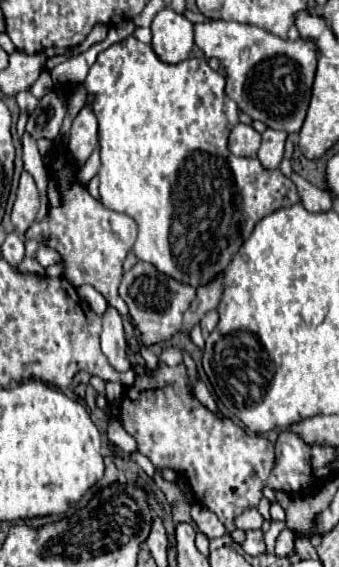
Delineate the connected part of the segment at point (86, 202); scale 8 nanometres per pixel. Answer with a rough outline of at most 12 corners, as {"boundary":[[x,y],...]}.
{"boundary":[[55,153],[63,203],[25,233],[65,259],[75,287],[93,285],[133,325],[117,287],[137,237]]}

